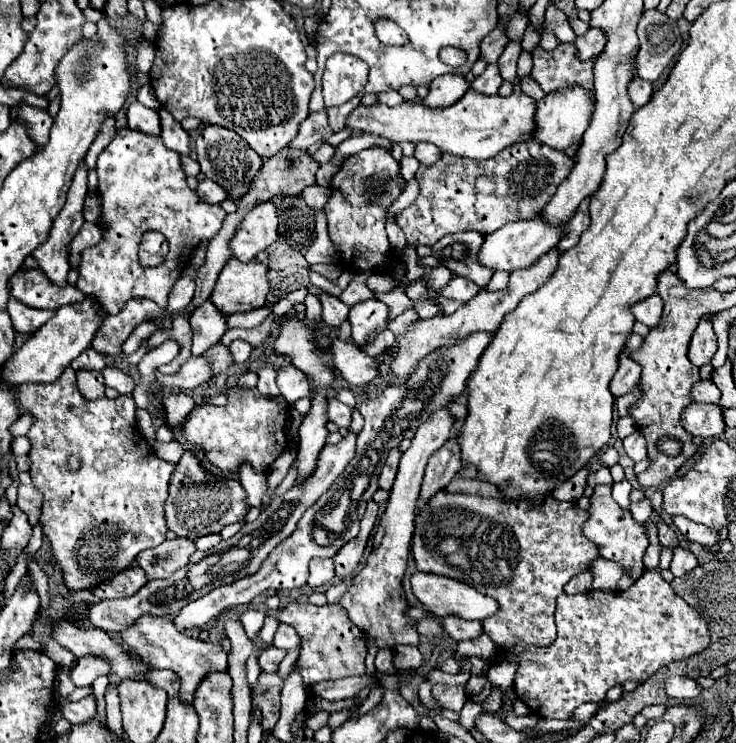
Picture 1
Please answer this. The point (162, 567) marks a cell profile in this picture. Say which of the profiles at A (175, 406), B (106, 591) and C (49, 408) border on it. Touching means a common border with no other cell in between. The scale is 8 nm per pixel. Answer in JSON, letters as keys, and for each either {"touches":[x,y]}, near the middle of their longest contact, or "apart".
{"A":"apart","B":{"touches":[142,569]},"C":{"touches":[148,548]}}

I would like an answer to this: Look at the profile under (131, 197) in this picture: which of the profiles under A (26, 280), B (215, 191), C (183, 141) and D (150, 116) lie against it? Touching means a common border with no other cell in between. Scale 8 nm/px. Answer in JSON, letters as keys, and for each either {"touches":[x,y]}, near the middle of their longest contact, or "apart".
{"A":{"touches":[80,290]},"B":{"touches":[204,200]},"C":{"touches":[167,147]},"D":{"touches":[142,132]}}

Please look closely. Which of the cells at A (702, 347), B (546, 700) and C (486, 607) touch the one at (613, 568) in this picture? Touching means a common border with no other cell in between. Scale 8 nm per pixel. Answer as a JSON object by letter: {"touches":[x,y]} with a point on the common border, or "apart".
{"A":"apart","B":{"touches":[604,590]},"C":"apart"}

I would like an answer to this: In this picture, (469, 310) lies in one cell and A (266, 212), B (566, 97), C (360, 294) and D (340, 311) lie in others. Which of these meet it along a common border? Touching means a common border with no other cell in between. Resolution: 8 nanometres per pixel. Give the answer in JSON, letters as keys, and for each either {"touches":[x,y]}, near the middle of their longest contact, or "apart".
{"A":"apart","B":"apart","C":"apart","D":"apart"}

